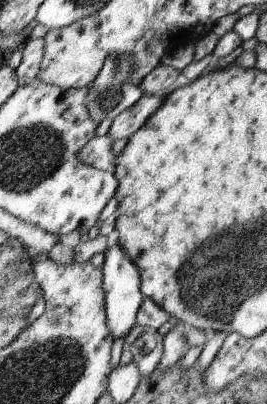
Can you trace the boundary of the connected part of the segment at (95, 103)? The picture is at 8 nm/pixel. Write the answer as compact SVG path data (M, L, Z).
M121 53L109 56L103 66L98 78L90 86L89 113L94 117L96 123L105 118L113 120L118 114L133 106L143 95L140 82L131 82L128 78L136 72L136 60L133 53Z

